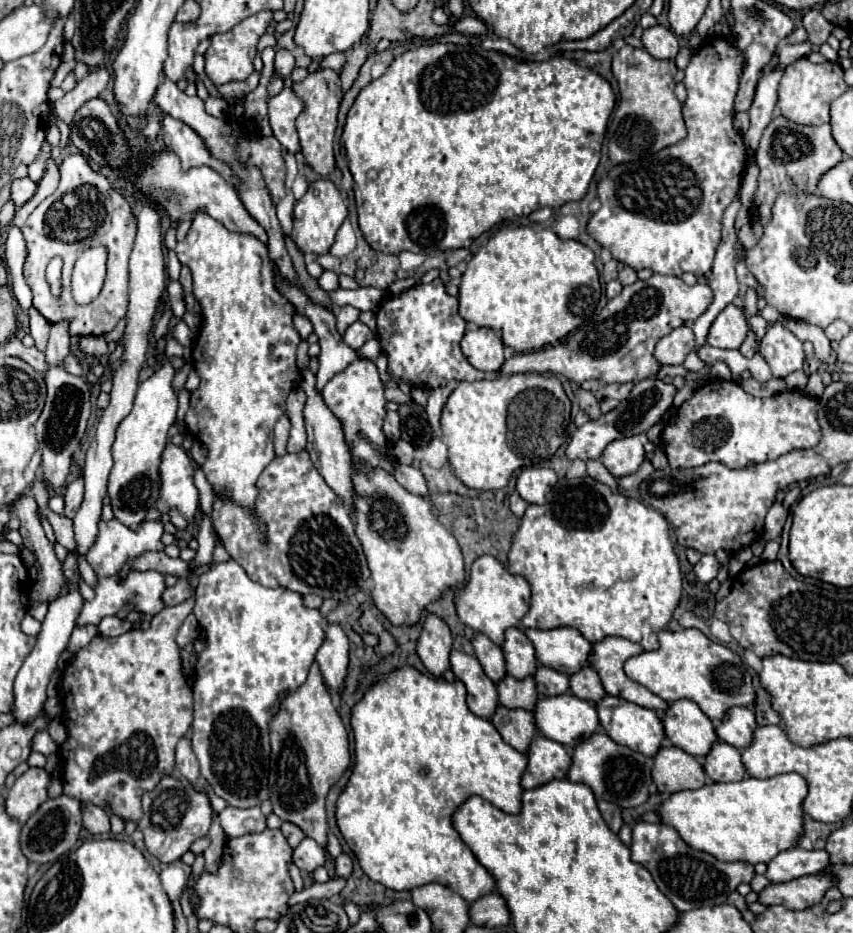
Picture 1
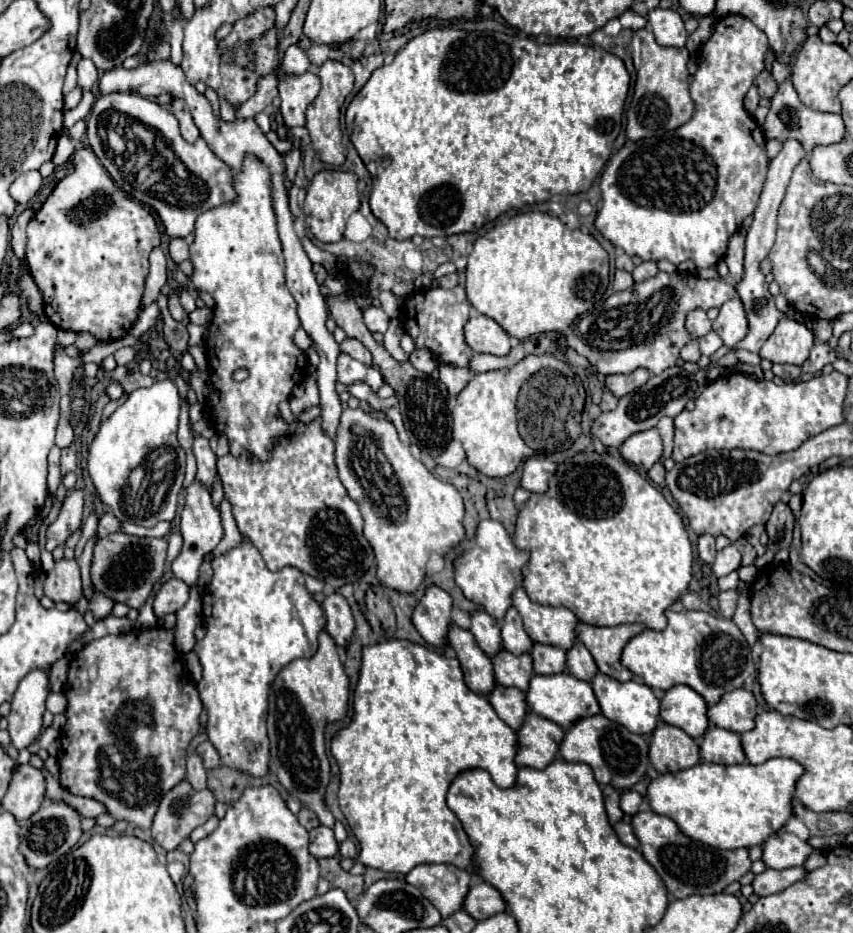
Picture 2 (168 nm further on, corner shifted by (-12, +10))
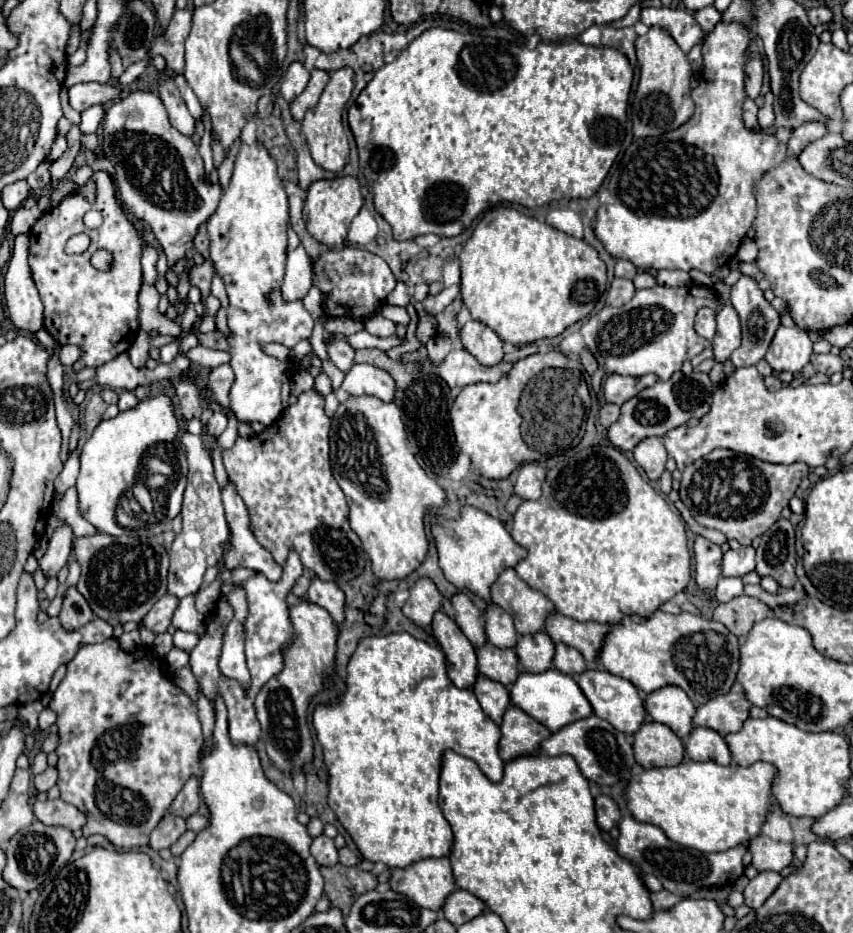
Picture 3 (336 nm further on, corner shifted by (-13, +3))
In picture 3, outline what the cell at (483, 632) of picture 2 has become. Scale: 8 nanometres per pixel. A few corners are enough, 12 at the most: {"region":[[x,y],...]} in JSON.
{"region":[[466,593],[450,597],[454,621],[474,647],[486,643],[484,615]]}

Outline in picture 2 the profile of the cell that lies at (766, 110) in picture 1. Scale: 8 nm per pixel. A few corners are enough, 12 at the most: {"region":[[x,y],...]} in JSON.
{"region":[[761,72],[755,84],[761,98],[775,96],[779,84],[771,72]]}

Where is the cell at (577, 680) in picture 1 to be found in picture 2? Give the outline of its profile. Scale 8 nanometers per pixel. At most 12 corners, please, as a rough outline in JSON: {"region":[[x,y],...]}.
{"region":[[579,642],[567,652],[567,672],[591,682],[599,672]]}

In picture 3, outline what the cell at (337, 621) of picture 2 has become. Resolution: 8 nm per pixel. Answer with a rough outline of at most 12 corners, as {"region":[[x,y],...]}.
{"region":[[312,575],[308,599],[344,621],[344,593],[336,583]]}

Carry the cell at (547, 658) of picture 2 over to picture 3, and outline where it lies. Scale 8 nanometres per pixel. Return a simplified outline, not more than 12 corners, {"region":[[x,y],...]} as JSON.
{"region":[[544,631],[520,637],[520,669],[552,667],[554,643]]}

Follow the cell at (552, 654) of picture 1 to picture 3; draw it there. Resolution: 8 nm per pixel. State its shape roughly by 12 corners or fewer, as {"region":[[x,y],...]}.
{"region":[[514,569],[490,587],[492,603],[514,619],[518,635],[534,635],[554,613],[550,599]]}

